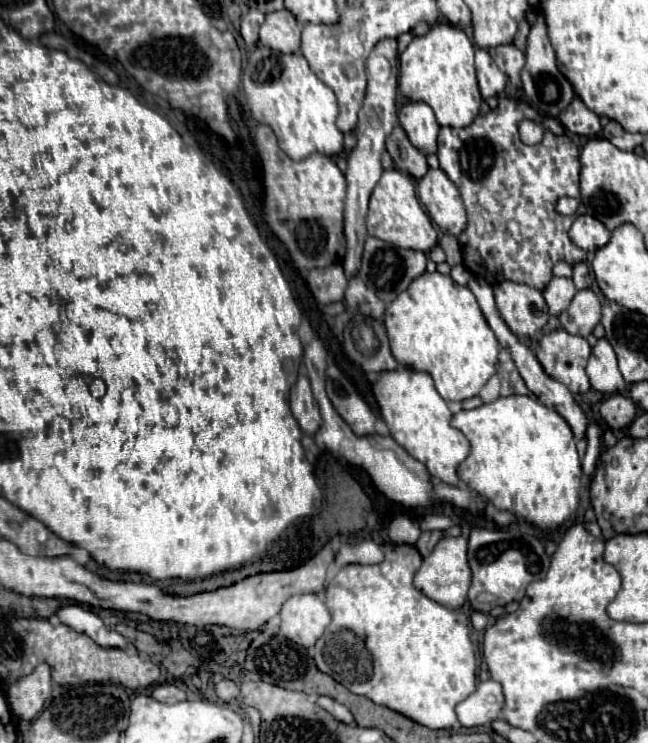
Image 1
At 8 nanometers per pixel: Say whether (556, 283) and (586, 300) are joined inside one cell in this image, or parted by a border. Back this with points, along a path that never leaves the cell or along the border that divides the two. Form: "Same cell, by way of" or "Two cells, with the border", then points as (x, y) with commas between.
Two cells, with the border (558, 316), (561, 313), (564, 313), (565, 309), (569, 308), (569, 305), (571, 304), (571, 301), (573, 301), (573, 297), (575, 297), (578, 290)

